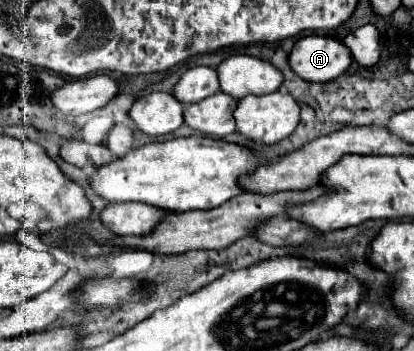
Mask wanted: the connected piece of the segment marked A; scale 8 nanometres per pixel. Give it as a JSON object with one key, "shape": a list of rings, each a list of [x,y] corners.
{"shape":[[[307,35],[293,45],[289,65],[297,77],[303,77],[303,81],[327,83],[347,71],[351,53],[339,39]]]}

